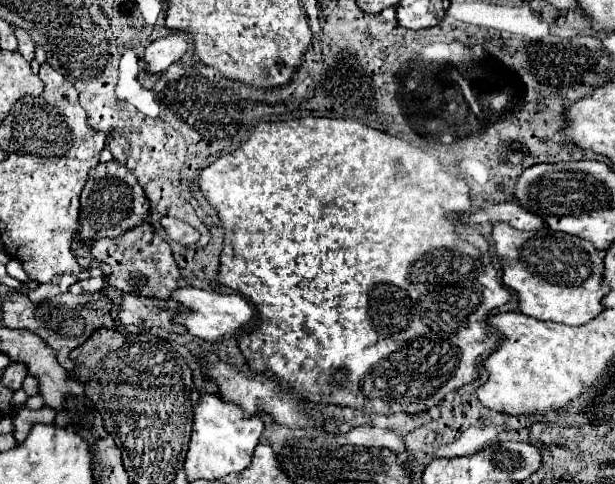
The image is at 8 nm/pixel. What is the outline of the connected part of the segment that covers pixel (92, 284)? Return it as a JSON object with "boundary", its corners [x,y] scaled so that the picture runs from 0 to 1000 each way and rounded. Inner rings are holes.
{"boundary":[[[146,572],[140,581],[124,581],[114,601],[117,605],[153,605],[153,601],[163,601],[169,593],[169,572]]]}

